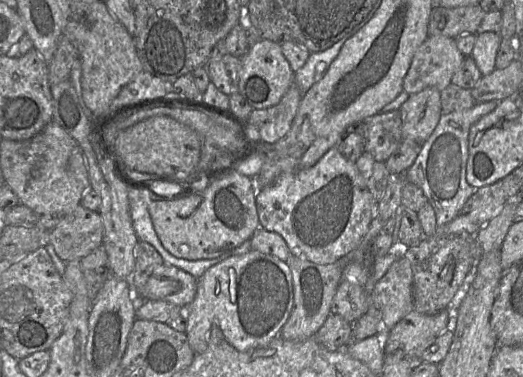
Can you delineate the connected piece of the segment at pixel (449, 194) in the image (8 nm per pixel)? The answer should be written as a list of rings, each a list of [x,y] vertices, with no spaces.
[[[487,101],[477,103],[467,110],[442,113],[436,128],[420,145],[414,163],[406,171],[405,181],[415,184],[423,191],[434,209],[438,227],[453,220],[474,193],[475,188],[466,179],[469,130],[479,119],[493,111],[497,103],[498,101]]]

